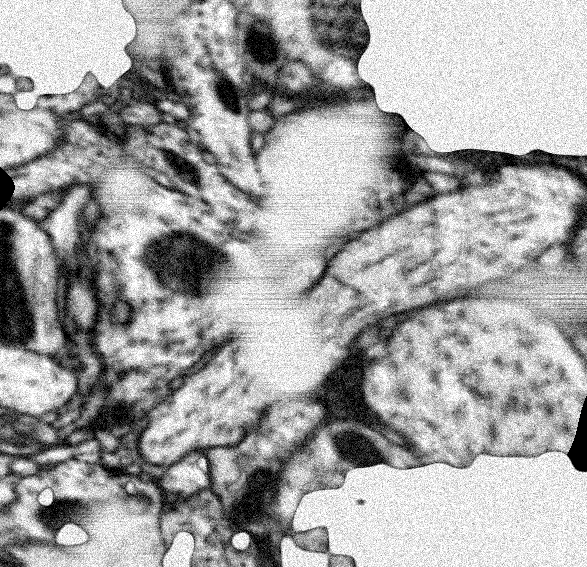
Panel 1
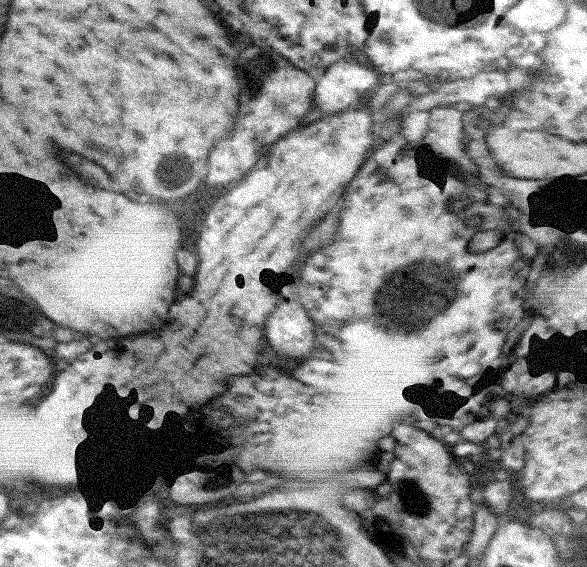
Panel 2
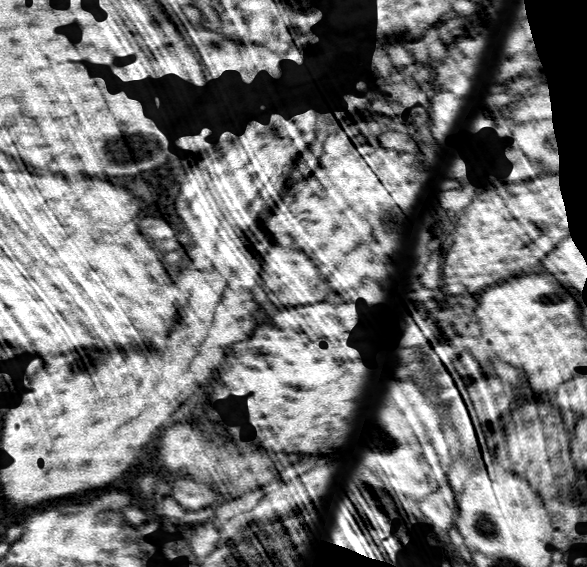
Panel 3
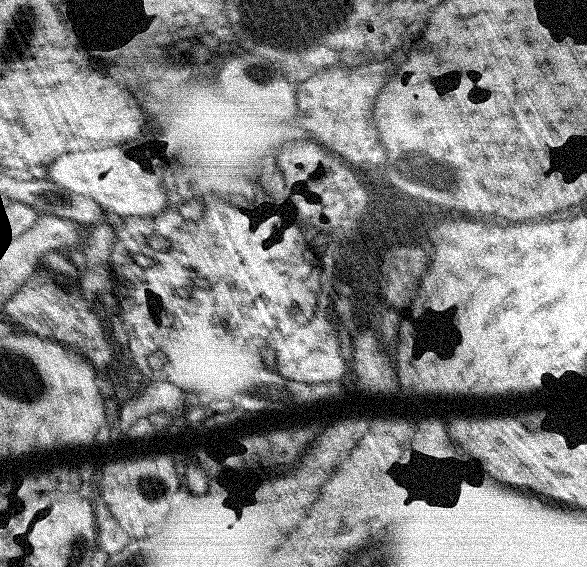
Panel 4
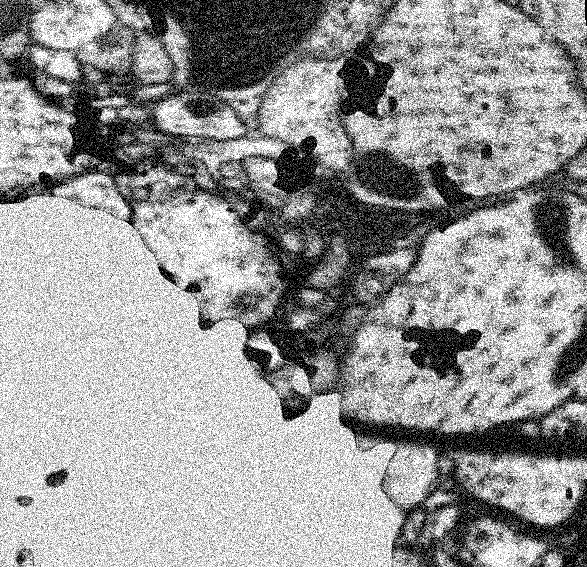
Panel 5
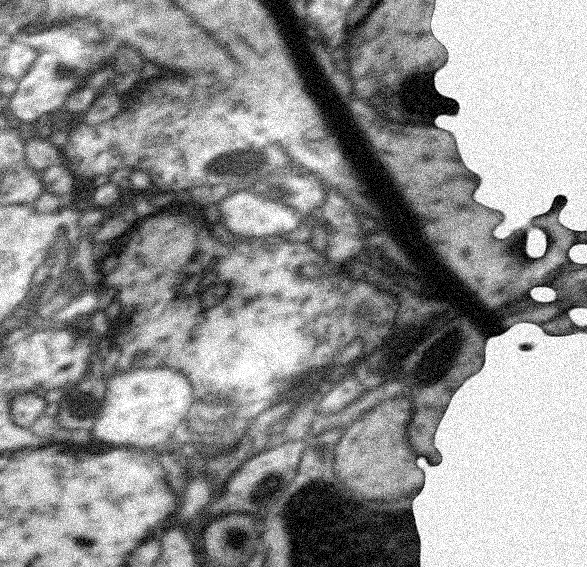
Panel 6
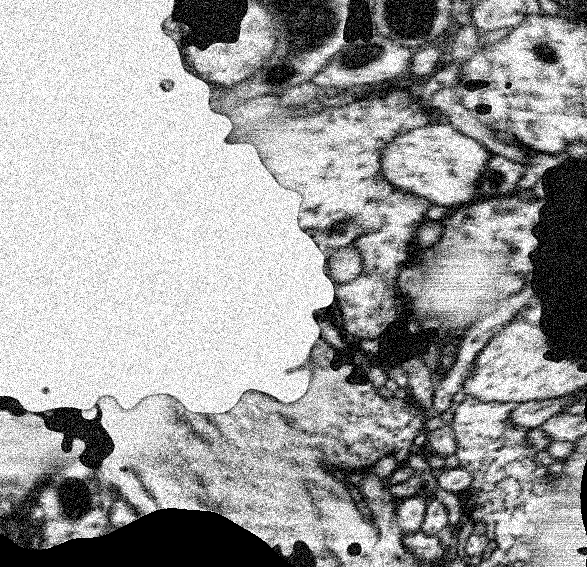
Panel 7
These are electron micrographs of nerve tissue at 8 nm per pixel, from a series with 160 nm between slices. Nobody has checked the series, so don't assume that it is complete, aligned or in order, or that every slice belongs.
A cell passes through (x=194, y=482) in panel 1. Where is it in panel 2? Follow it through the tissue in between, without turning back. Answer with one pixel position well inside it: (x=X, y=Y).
(x=342, y=84)

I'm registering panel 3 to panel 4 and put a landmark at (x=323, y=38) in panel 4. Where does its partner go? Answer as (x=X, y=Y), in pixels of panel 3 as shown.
(x=260, y=12)

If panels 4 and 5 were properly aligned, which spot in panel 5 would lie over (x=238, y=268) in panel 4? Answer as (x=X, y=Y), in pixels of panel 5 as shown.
(x=184, y=260)

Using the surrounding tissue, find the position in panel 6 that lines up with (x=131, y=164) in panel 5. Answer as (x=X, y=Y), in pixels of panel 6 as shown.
(x=202, y=445)

